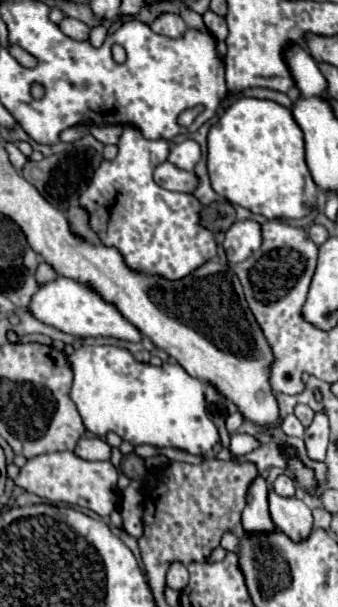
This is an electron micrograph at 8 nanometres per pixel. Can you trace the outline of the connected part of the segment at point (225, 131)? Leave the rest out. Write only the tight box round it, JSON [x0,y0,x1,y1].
[208,98,318,220]

